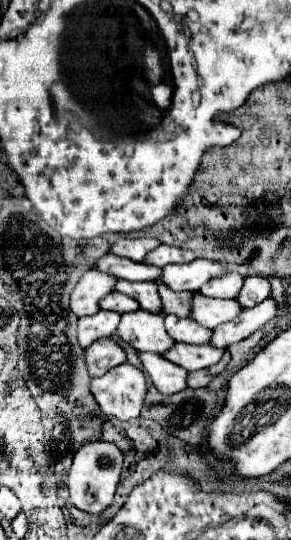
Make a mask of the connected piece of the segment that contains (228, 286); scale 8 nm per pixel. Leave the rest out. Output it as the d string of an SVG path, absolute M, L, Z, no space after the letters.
M224 271L222 275L210 279L206 285L202 285L200 293L208 295L208 297L220 297L220 299L234 299L234 295L238 295L238 291L242 289L244 279L238 273L230 273Z

